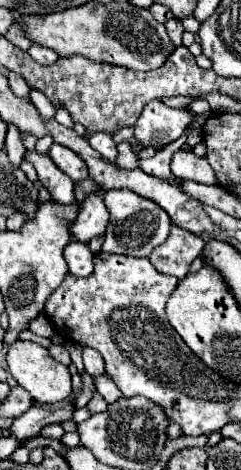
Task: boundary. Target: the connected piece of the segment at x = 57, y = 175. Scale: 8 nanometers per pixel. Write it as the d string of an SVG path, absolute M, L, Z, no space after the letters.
M26 152L24 158L36 168L40 184L50 192L50 196L56 202L62 204L74 204L74 182L58 170L58 166L50 160L48 154L38 154L38 152Z

